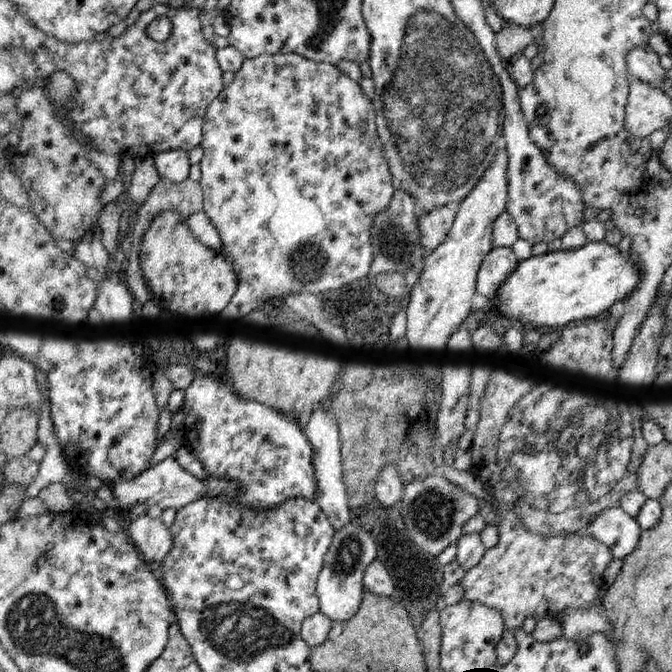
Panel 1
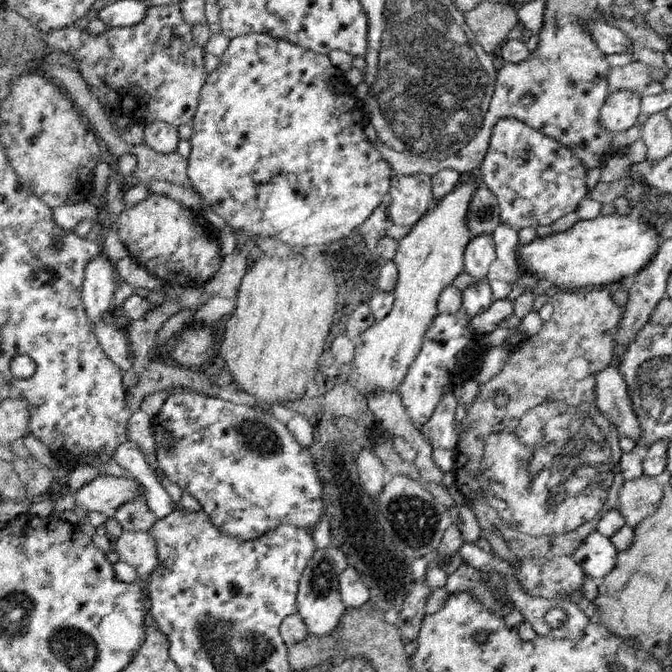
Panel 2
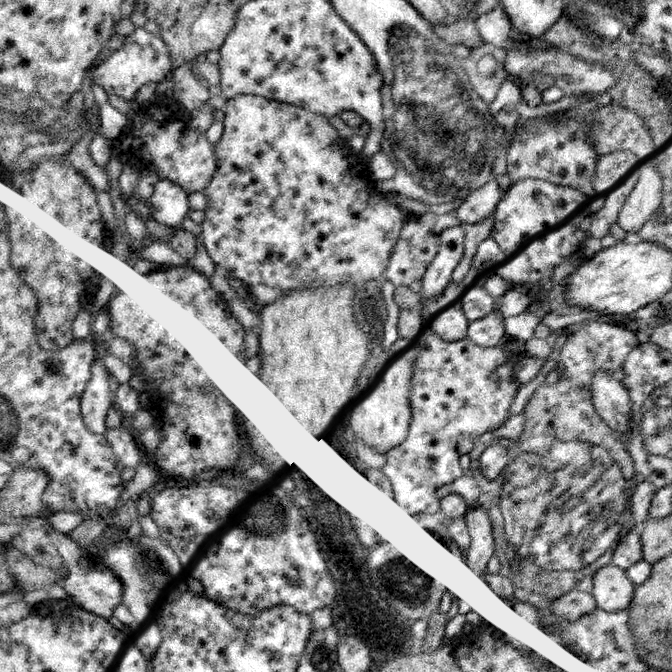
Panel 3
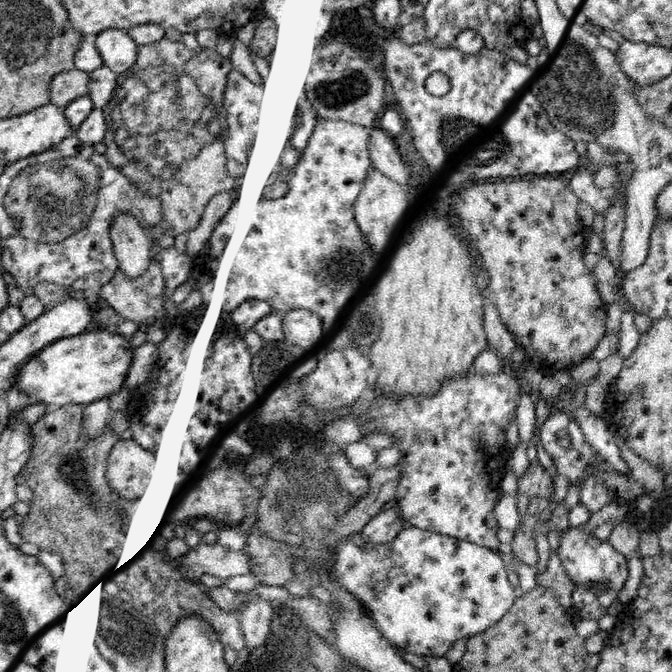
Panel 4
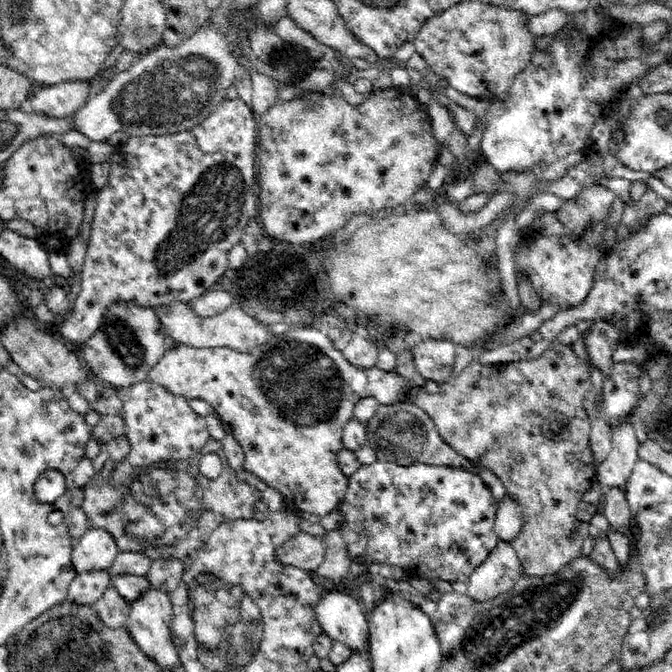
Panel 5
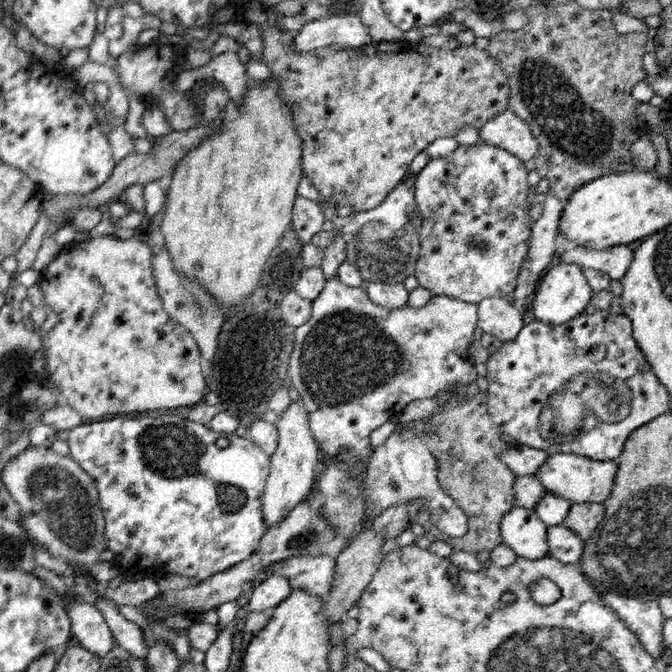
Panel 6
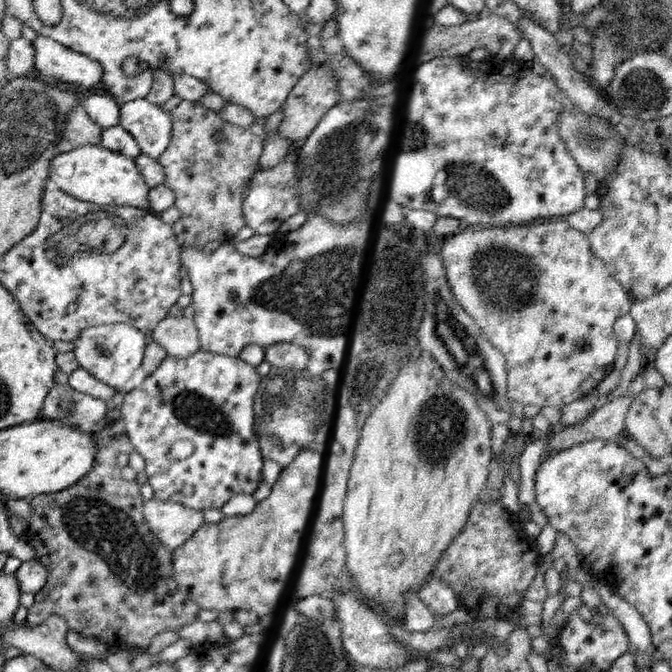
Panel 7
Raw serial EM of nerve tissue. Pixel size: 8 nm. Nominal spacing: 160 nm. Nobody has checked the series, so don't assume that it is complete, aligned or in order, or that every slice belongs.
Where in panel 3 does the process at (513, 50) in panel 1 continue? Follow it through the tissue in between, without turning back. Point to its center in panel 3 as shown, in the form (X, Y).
(487, 64)

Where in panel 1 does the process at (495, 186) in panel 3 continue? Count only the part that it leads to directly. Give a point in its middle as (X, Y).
(576, 107)

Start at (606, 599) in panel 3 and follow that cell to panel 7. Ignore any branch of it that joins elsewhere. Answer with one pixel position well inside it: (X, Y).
(149, 124)

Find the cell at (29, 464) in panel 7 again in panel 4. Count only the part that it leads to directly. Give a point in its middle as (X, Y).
(91, 364)

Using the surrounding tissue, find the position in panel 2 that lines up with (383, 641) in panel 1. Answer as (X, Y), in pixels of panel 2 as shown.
(361, 642)

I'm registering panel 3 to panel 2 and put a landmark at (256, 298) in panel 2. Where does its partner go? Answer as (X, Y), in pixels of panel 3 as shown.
(283, 363)

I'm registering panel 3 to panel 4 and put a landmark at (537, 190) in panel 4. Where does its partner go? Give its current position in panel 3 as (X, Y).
(183, 472)

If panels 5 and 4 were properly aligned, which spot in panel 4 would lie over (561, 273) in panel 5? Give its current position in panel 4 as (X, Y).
(444, 498)

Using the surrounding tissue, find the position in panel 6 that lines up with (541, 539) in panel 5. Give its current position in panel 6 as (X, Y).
(473, 93)

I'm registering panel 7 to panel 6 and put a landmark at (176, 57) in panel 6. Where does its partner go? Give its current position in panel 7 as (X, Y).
(481, 583)

